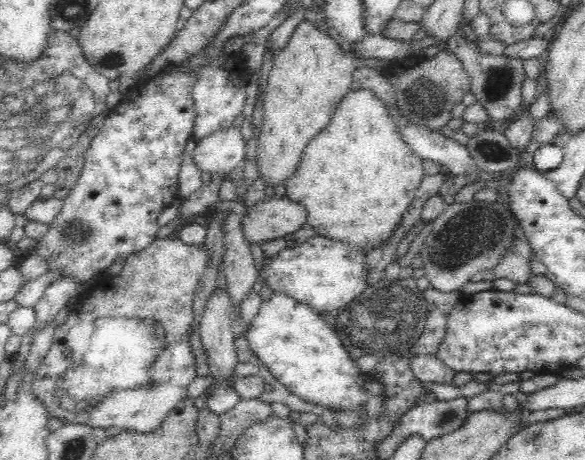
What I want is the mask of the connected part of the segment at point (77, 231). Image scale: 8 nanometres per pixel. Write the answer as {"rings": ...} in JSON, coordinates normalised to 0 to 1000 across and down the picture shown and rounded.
{"rings":[[[321,126],[315,128],[313,133],[308,133],[306,137],[291,141],[291,146],[287,146],[285,150],[280,150],[280,154],[274,154],[274,159],[267,159],[267,163],[260,163],[256,170],[246,172],[243,178],[229,180],[229,185],[219,198],[212,202],[207,222],[198,233],[195,233],[195,241],[191,241],[191,246],[188,246],[188,250],[185,250],[185,254],[178,259],[178,267],[176,267],[176,274],[171,278],[171,285],[159,298],[159,304],[156,307],[156,313],[152,315],[152,322],[145,328],[145,350],[144,350],[140,372],[137,380],[133,383],[133,389],[130,389],[130,398],[126,400],[126,407],[120,411],[120,420],[116,420],[116,424],[109,428],[106,454],[103,454],[103,459],[99,459],[99,467],[96,467],[96,472],[89,476],[89,485],[82,489],[82,502],[79,502],[79,507],[72,511],[72,520],[68,520],[68,524],[60,524],[58,537],[55,537],[56,539],[55,548],[58,548],[58,552],[65,552],[68,561],[75,561],[75,565],[82,570],[82,580],[79,580],[79,591],[96,591],[96,607],[106,600],[123,600],[130,604],[130,609],[133,609],[133,615],[140,617],[150,611],[152,607],[156,607],[157,602],[161,602],[161,598],[174,589],[181,589],[181,585],[191,572],[197,572],[198,567],[212,570],[212,563],[215,563],[221,554],[226,554],[227,550],[236,550],[236,546],[243,546],[243,541],[246,541],[248,537],[253,537],[253,530],[256,526],[262,526],[263,520],[267,520],[267,502],[270,502],[270,498],[274,496],[274,491],[270,491],[268,487],[270,467],[274,467],[275,459],[282,450],[287,450],[291,441],[297,437],[297,433],[308,430],[306,426],[303,426],[303,415],[306,409],[306,372],[308,372],[306,363],[309,357],[309,337],[311,337],[311,328],[315,328],[320,307],[323,302],[328,302],[330,298],[328,283],[332,276],[333,241],[332,241],[332,222],[328,222],[326,193],[330,187],[330,180],[333,178],[333,172],[337,170],[337,154],[332,154],[332,152],[325,154],[325,150],[311,150],[311,143],[308,143],[308,137],[313,137],[315,133],[320,133],[320,130]]]}

